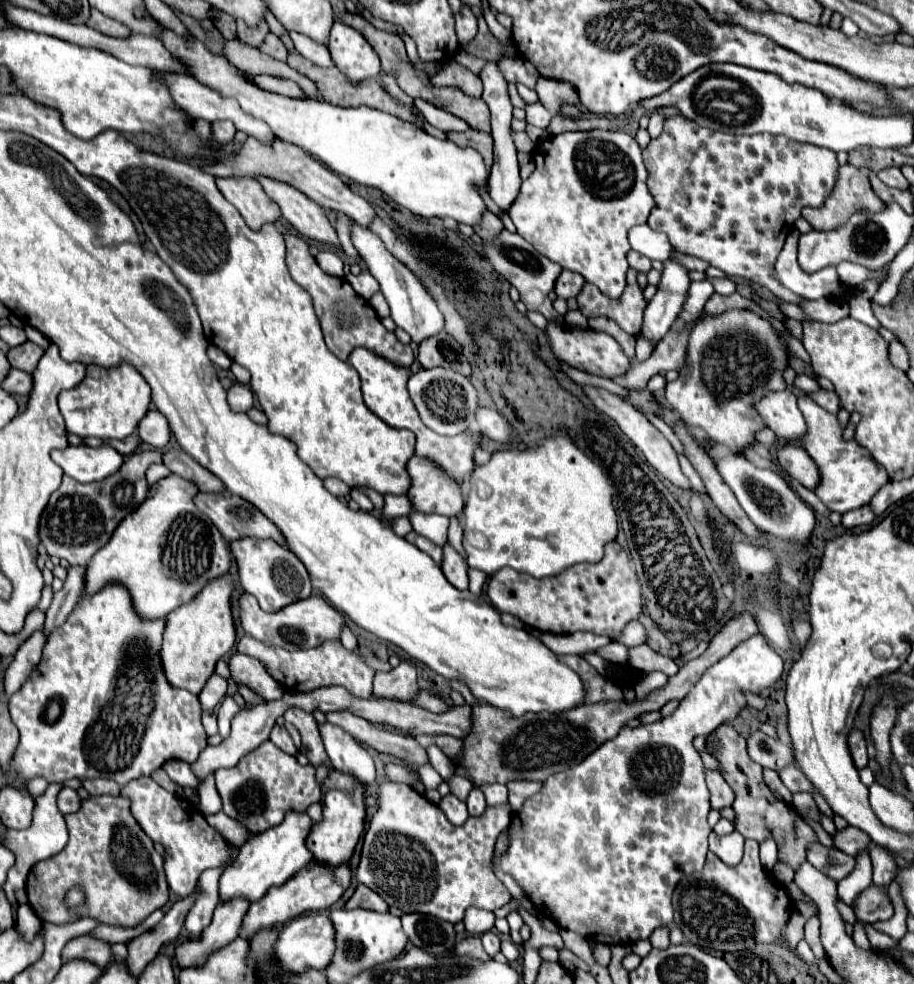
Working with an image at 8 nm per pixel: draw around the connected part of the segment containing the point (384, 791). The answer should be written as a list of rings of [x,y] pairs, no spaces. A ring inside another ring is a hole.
[[[382,781],[378,783],[378,809],[370,817],[356,879],[402,913],[428,913],[458,923],[472,905],[494,911],[512,899],[492,871],[496,837],[510,819],[512,809],[508,805],[486,807],[480,817],[468,817],[464,825],[456,827],[422,793],[408,785]]]

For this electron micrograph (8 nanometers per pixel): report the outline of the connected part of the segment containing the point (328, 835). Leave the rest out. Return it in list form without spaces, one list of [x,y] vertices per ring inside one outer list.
[[[330,771],[322,785],[322,819],[312,825],[310,835],[306,839],[306,847],[314,855],[314,859],[322,865],[342,865],[350,861],[358,837],[364,829],[366,805],[364,805],[364,785],[348,775],[340,775],[340,771]]]

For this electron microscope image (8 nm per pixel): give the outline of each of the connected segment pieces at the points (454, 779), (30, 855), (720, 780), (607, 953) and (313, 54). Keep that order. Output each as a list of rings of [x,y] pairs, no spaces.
[[[452,775],[450,779],[448,779],[448,785],[450,785],[450,793],[452,795],[456,795],[458,799],[466,799],[468,797],[468,793],[470,793],[470,789],[474,787],[472,783],[470,783],[470,779],[466,779],[466,777],[462,777],[462,775]]]
[[[52,783],[48,785],[46,793],[36,797],[36,809],[34,809],[34,823],[32,827],[28,829],[22,829],[22,831],[8,831],[6,839],[2,841],[2,845],[6,845],[8,849],[16,851],[16,867],[12,867],[12,871],[8,873],[8,883],[4,885],[4,891],[6,891],[6,897],[12,905],[16,905],[16,897],[14,893],[20,889],[20,887],[26,887],[26,879],[28,879],[28,873],[32,869],[32,865],[36,861],[42,861],[42,859],[48,859],[56,853],[60,853],[64,847],[66,847],[66,841],[68,841],[68,831],[66,831],[66,823],[64,823],[64,817],[56,805],[56,795],[60,793],[62,785],[60,783]]]
[[[706,769],[706,783],[708,783],[708,789],[710,789],[710,803],[712,803],[712,809],[722,809],[722,807],[730,807],[734,803],[734,797],[736,793],[732,791],[732,787],[724,781],[724,777],[714,771],[714,769]]]
[[[598,943],[593,951],[593,956],[598,964],[608,966],[611,960],[611,949],[608,945]]]
[[[292,33],[292,43],[294,43],[294,49],[296,49],[304,59],[312,61],[314,65],[334,67],[334,61],[332,61],[332,57],[330,57],[330,51],[328,51],[324,45],[312,41],[310,37],[304,37],[304,35],[300,35],[300,33]]]

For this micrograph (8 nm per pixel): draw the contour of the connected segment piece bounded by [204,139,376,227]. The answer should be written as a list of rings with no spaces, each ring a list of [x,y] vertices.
[[[248,139],[244,143],[244,149],[232,157],[232,159],[220,159],[218,163],[206,167],[204,171],[208,171],[214,177],[232,177],[232,175],[248,175],[248,177],[256,177],[256,175],[264,175],[264,177],[274,177],[278,181],[290,183],[292,187],[296,187],[298,191],[304,191],[304,195],[308,195],[310,199],[314,199],[316,203],[320,203],[326,209],[334,209],[334,211],[342,211],[346,213],[350,219],[354,219],[356,223],[370,227],[370,223],[376,217],[374,207],[360,197],[358,193],[354,193],[334,171],[330,171],[328,167],[324,167],[320,161],[312,159],[310,155],[306,155],[300,147],[290,145],[290,143],[282,143],[282,141],[274,141],[270,147],[256,143],[256,139]]]

